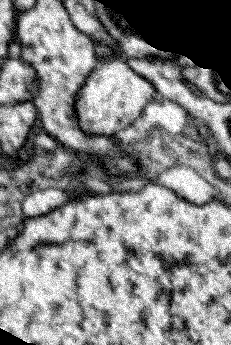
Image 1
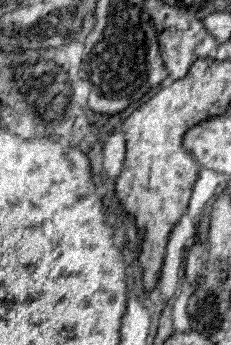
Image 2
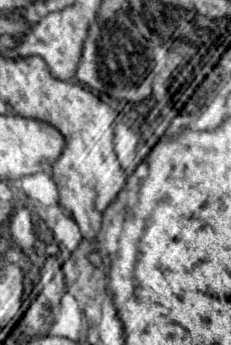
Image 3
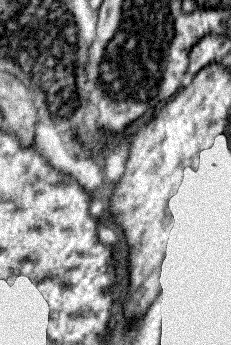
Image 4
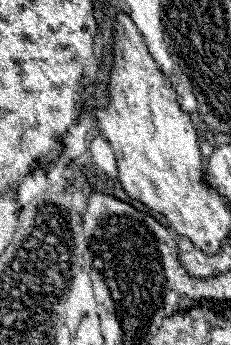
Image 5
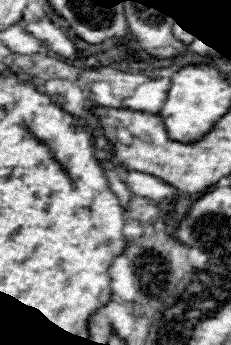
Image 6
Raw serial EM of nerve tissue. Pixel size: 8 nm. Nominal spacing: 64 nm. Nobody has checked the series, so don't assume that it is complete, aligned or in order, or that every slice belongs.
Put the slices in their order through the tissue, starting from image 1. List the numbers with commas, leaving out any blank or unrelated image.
1, 6, 3, 2, 5, 4

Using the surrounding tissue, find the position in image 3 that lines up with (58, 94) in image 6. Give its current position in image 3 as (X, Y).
(95, 263)

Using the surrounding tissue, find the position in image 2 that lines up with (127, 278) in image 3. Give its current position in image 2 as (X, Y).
(120, 278)

